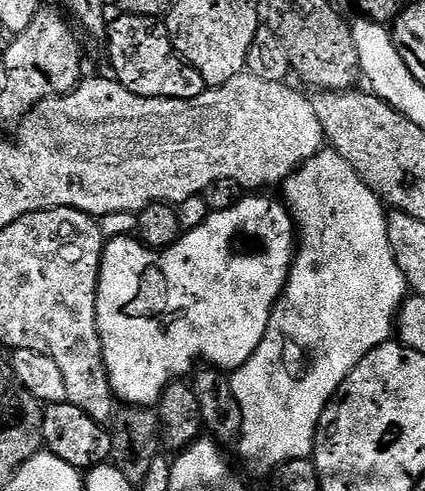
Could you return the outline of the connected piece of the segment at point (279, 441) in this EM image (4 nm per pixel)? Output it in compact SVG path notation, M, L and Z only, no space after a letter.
M323 150L314 155L311 160L306 160L284 181L285 188L286 197L284 200L288 205L290 215L294 217L296 236L300 243L296 248L294 262L290 266L290 277L286 280L286 289L274 306L274 312L268 322L268 330L264 334L260 346L256 346L256 354L252 354L252 358L248 358L248 362L244 362L244 366L233 369L230 376L232 394L236 394L236 402L240 402L240 410L242 411L242 434L240 437L242 456L250 463L252 471L266 472L266 474L273 473L274 469L280 467L285 460L305 460L313 453L314 435L324 410L330 405L331 398L338 393L338 388L346 381L352 369L369 352L376 350L376 346L385 344L391 339L396 328L398 309L402 307L402 301L408 295L406 279L404 274L400 274L400 266L396 266L396 258L392 254L392 246L388 242L387 209L378 199L377 194L358 177L356 170L352 170L352 166L348 162L344 162L344 158L340 158L338 152Z

